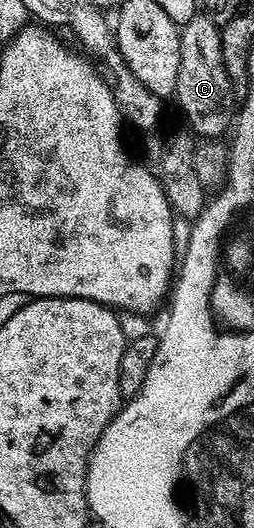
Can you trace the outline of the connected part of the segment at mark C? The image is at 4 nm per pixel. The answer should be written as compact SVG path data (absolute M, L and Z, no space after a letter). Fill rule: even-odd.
M196 16L181 27L180 33L180 72L176 76L173 97L178 98L178 106L186 116L185 125L199 139L221 139L222 133L231 129L236 118L236 90L224 68L222 34L209 16Z

